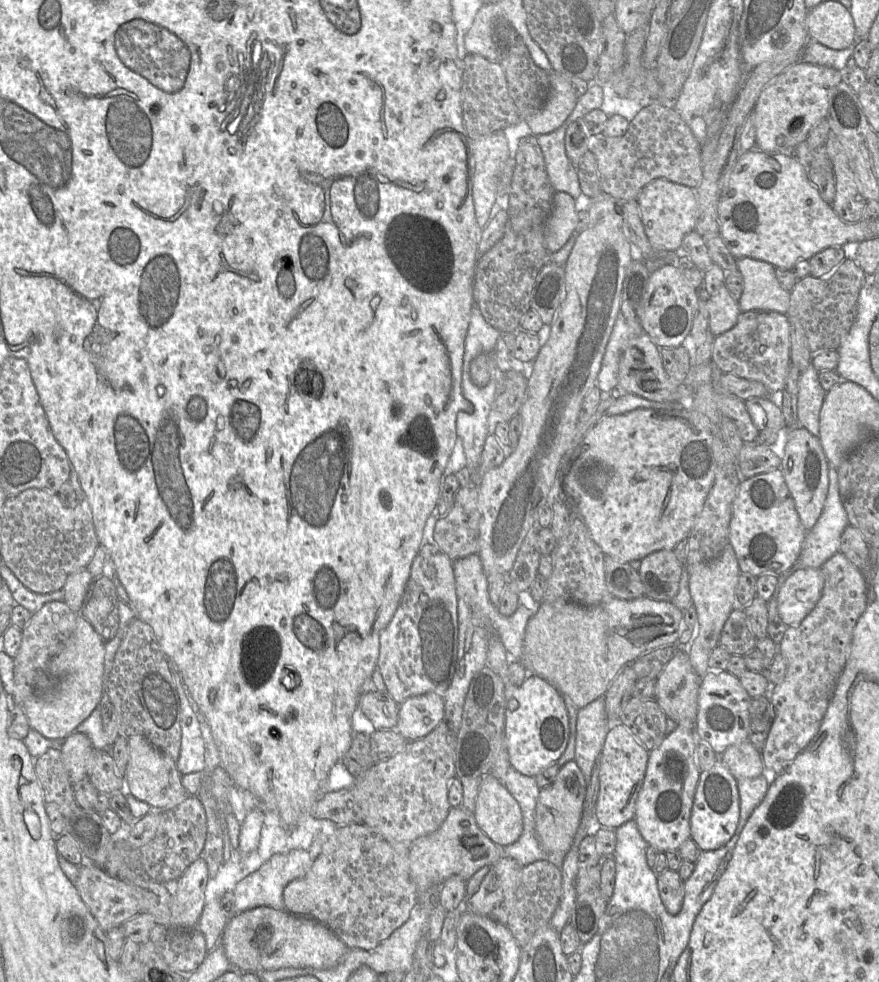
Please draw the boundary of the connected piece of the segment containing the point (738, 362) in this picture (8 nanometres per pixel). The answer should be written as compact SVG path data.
M775 311L741 312L733 328L715 337L711 361L723 373L761 382L777 398L783 391L790 367L789 319Z

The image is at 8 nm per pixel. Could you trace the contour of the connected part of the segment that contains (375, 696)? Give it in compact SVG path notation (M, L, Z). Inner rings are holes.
M366 690L360 696L358 709L372 722L376 730L395 730L400 705L386 692Z

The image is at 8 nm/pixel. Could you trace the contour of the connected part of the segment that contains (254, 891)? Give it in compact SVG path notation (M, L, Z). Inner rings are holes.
M301 849L291 850L286 853L275 854L259 869L240 880L235 886L234 904L231 909L230 917L234 917L241 912L260 906L267 906L277 910L285 910L283 891L285 887L300 877L303 877L311 869L317 857L312 851Z

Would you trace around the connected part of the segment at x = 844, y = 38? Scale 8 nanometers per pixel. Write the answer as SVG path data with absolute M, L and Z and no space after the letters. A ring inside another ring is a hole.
M824 1L808 11L809 39L841 50L855 41L855 24L848 9L836 1Z

